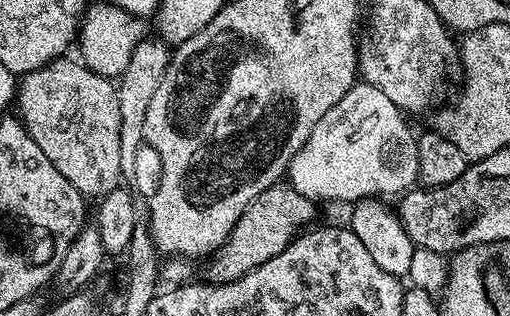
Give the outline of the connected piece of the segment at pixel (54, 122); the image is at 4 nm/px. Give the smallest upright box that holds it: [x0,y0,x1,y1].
[17,56,125,196]

